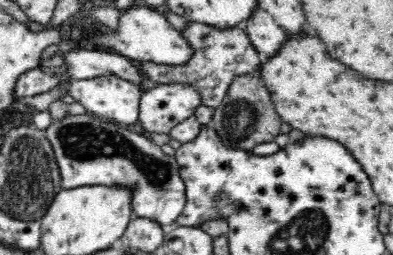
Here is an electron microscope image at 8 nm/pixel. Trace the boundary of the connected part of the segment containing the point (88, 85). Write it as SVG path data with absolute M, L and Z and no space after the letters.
M68 74L62 78L67 80L71 96L80 102L88 113L116 123L122 122L126 123L126 125L134 125L134 123L138 123L144 88L118 77L76 79Z

